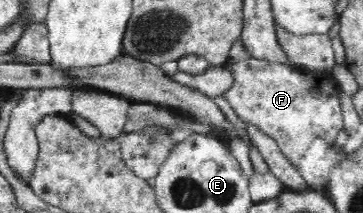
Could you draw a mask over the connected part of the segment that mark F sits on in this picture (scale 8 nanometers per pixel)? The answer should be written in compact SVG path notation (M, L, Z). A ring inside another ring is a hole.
M252 58L245 61L231 61L231 69L234 74L234 82L223 96L240 120L250 125L256 125L262 133L274 138L286 158L291 158L301 138L314 136L324 139L328 144L335 143L335 139L343 129L343 118L337 96L340 87L331 71L310 70L301 67L294 70L284 63L271 63L264 59Z

